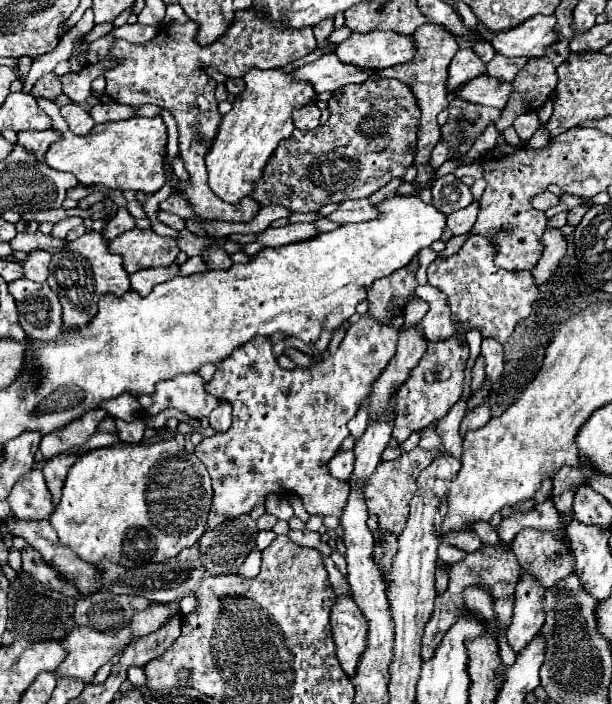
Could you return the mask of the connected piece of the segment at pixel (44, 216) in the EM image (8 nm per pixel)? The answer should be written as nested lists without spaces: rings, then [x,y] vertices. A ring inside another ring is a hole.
[[[63,207],[51,210],[44,210],[41,212],[26,212],[21,214],[22,221],[37,221],[57,223],[65,218],[79,216],[82,219],[89,218],[92,214],[91,210],[80,210],[79,208],[72,208],[65,210]]]

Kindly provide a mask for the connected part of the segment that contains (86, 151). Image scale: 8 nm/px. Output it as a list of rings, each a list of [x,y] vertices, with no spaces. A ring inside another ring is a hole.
[[[37,98],[39,106],[51,116],[53,126],[63,132],[63,138],[45,154],[45,162],[61,172],[71,172],[85,186],[107,186],[119,190],[135,190],[153,194],[165,186],[163,182],[163,162],[167,154],[167,126],[161,116],[155,118],[139,118],[133,116],[129,120],[103,122],[95,124],[87,136],[75,136],[67,130],[67,122],[59,114],[59,106],[55,102]]]

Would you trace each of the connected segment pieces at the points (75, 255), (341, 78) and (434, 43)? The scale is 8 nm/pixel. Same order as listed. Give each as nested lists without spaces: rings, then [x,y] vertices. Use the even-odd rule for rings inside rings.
[[[87,230],[81,238],[67,242],[67,248],[63,248],[63,252],[53,254],[47,284],[59,296],[59,302],[63,306],[63,324],[67,328],[79,328],[79,324],[87,324],[97,312],[99,296],[107,292],[123,296],[131,288],[129,274],[123,268],[121,256],[111,254],[109,242],[101,232],[95,230]]]
[[[331,52],[331,54],[323,54],[315,62],[295,68],[291,74],[297,82],[311,82],[311,86],[315,88],[315,94],[321,94],[321,92],[335,92],[345,84],[365,82],[371,72],[365,72],[351,64],[343,64]]]
[[[439,24],[419,26],[413,34],[413,40],[415,40],[417,52],[411,58],[411,62],[385,68],[383,72],[375,72],[371,76],[375,76],[375,78],[397,78],[397,80],[405,82],[407,86],[411,86],[411,90],[417,98],[417,104],[421,108],[421,120],[419,120],[419,140],[417,140],[417,154],[415,154],[415,166],[419,170],[419,176],[415,180],[417,180],[419,188],[423,188],[433,176],[433,168],[429,166],[429,158],[431,158],[431,150],[439,142],[437,114],[441,110],[445,110],[449,104],[449,100],[447,100],[447,66],[449,66],[451,58],[457,54],[459,44],[457,44],[455,36],[451,36],[449,32],[443,32],[443,28],[439,28]]]

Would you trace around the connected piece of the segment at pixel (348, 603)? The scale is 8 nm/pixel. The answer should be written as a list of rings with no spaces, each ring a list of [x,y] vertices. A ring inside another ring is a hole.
[[[349,594],[335,596],[335,604],[331,606],[331,630],[341,668],[351,676],[355,674],[359,654],[365,650],[367,622]]]

